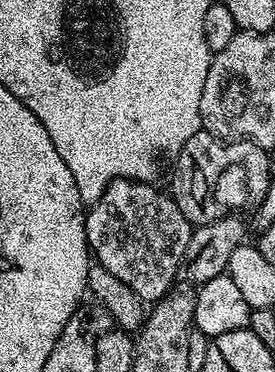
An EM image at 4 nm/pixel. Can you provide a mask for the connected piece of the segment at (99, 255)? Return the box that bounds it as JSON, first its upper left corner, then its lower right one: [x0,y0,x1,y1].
[84,179,194,305]

